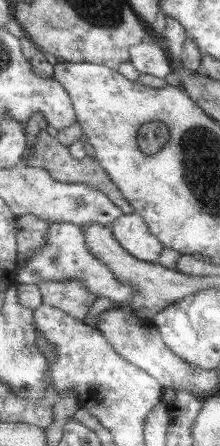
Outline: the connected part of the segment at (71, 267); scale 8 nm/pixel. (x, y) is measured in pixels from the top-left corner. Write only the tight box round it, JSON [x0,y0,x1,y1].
[16,223,134,302]

